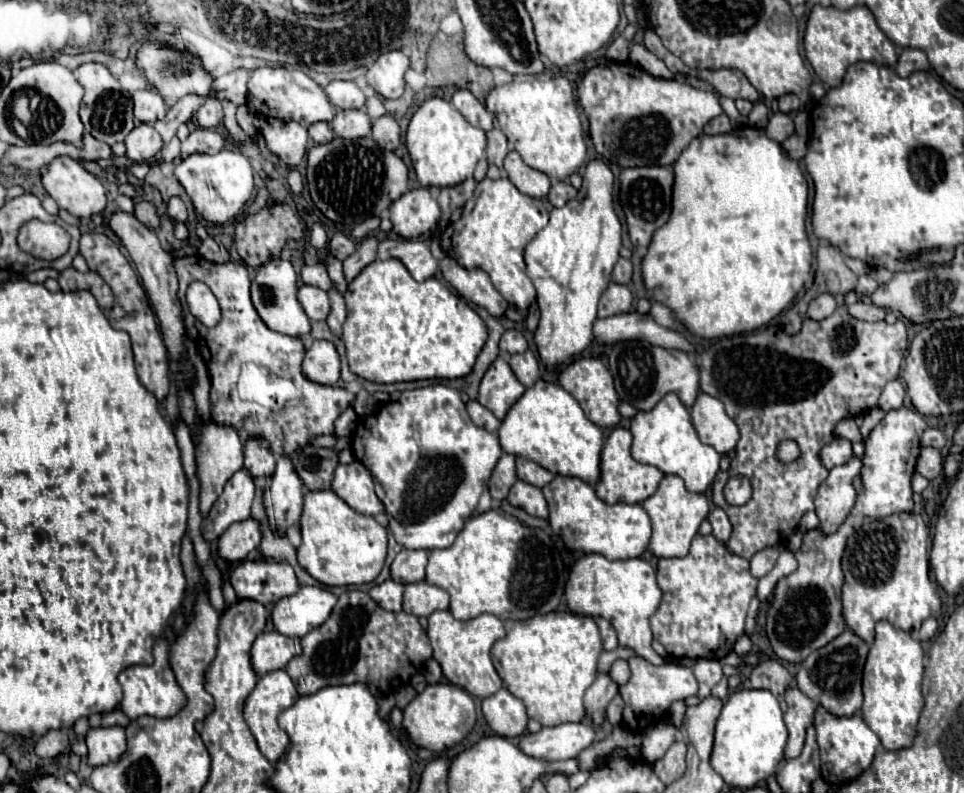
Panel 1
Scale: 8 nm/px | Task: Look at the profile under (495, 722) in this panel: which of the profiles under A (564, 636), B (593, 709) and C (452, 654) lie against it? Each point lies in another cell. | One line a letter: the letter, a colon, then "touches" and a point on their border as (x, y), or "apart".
A: touches (518, 699)
B: apart
C: touches (492, 694)

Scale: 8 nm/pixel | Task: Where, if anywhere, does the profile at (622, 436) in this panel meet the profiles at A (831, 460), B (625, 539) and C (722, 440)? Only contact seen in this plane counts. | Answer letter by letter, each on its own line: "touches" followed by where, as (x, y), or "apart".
A: apart
B: touches (613, 503)
C: apart

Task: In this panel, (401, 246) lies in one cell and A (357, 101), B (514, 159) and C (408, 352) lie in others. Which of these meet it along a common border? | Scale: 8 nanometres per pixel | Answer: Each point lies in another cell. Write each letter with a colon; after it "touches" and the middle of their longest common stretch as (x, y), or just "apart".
A: apart
B: apart
C: touches (406, 268)

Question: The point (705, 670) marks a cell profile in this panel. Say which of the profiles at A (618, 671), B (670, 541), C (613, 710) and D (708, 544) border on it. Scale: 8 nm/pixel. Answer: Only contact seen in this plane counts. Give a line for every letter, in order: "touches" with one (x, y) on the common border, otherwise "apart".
A: apart
B: apart
C: apart
D: touches (707, 658)

